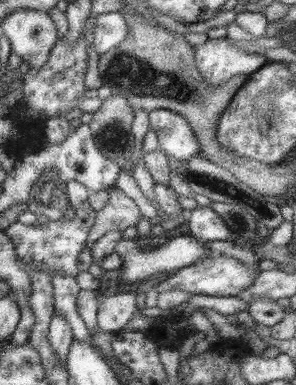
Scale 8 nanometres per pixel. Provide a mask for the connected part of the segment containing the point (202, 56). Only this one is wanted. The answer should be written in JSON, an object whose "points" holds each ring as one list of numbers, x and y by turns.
{"points":[[228,38,204,40,193,51,196,67,208,85,222,85,232,76,246,74,249,76,266,63,264,56,250,55,236,45,228,43]]}

